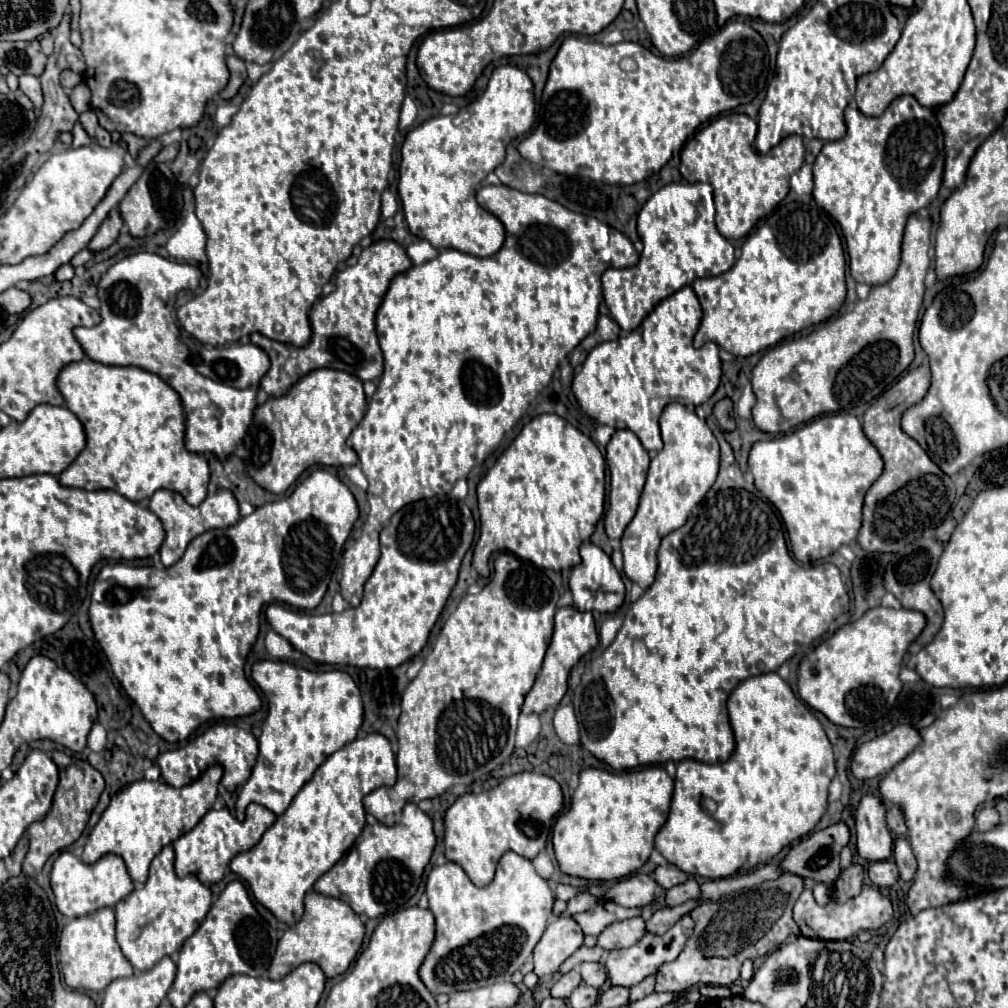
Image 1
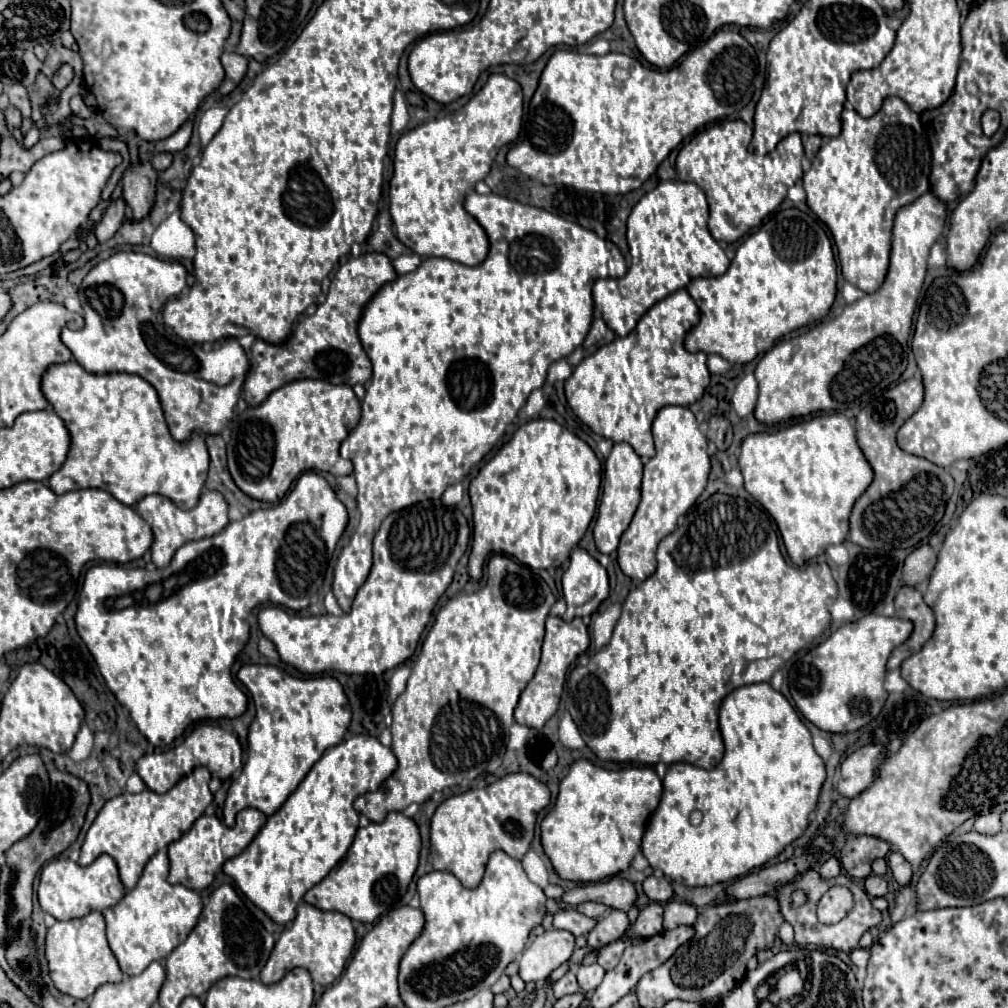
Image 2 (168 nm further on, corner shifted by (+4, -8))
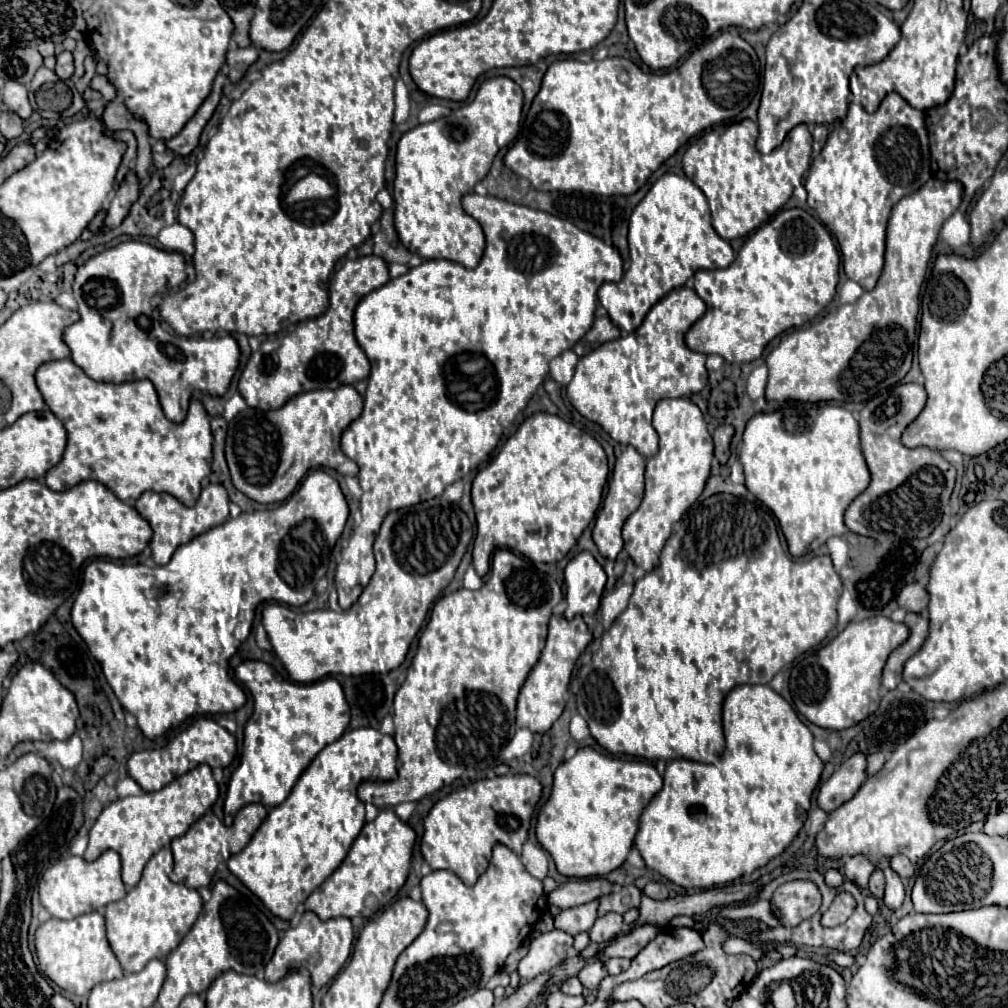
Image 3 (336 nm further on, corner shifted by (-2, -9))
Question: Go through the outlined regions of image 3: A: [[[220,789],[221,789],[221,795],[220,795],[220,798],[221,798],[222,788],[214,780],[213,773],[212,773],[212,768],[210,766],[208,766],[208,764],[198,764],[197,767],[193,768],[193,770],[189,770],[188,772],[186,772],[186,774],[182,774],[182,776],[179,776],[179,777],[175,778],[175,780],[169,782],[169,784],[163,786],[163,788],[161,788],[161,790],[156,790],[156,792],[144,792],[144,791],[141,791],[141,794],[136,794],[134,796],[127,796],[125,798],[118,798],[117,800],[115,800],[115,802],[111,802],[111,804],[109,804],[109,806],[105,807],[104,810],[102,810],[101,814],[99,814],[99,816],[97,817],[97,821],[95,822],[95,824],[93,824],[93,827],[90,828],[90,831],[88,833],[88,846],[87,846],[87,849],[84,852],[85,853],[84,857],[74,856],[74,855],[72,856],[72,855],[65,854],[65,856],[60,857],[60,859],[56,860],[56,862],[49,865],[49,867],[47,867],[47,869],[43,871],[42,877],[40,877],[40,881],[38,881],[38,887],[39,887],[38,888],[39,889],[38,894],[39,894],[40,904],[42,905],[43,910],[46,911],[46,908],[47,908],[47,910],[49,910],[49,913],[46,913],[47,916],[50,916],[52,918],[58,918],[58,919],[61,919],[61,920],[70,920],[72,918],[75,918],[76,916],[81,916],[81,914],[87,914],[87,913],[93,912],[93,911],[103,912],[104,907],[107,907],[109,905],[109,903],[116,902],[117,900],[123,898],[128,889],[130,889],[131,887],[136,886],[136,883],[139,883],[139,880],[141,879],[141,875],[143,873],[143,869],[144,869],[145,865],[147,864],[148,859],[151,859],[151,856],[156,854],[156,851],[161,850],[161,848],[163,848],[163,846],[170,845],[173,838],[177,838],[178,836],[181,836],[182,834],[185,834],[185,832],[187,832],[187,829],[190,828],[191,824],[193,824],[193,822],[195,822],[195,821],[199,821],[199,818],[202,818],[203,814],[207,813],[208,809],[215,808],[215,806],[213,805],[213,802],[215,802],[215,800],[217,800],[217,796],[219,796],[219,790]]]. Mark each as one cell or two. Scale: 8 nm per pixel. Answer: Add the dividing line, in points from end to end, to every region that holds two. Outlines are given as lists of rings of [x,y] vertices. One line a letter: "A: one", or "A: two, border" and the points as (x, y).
A: two, border (83, 858), (93, 860), (103, 851), (113, 849), (118, 854), (121, 881), (127, 889)

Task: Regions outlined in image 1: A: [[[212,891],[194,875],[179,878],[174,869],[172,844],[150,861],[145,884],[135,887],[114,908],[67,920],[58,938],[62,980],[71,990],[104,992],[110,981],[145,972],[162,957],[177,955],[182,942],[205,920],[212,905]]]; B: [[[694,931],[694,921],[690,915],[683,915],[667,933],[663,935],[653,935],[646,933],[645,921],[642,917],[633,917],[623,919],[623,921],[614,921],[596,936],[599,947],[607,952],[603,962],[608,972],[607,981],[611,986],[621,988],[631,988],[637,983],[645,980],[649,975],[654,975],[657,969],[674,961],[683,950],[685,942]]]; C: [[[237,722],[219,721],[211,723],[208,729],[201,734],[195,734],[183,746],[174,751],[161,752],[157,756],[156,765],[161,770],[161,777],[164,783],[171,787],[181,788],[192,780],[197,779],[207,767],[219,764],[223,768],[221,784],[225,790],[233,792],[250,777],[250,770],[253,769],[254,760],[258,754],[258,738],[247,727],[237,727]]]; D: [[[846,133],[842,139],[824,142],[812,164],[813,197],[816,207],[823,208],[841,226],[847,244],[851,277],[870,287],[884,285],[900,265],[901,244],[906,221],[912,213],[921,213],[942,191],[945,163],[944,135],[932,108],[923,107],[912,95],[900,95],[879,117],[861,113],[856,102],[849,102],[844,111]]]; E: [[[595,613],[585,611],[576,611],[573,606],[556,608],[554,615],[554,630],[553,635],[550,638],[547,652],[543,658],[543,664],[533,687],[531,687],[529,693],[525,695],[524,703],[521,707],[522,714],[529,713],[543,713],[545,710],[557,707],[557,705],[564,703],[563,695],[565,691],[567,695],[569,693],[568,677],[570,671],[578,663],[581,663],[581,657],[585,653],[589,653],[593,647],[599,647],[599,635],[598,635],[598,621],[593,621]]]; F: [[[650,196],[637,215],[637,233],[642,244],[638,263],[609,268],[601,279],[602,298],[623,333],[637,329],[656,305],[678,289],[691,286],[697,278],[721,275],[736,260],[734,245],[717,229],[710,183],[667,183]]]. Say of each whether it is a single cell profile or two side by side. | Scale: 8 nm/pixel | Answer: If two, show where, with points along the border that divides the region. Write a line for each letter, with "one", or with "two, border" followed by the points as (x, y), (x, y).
A: two, border (114, 908), (115, 940), (122, 954), (135, 971)
B: two, border (646, 934), (643, 934), (628, 946), (612, 948), (607, 953)
C: one
D: one
E: one
F: one

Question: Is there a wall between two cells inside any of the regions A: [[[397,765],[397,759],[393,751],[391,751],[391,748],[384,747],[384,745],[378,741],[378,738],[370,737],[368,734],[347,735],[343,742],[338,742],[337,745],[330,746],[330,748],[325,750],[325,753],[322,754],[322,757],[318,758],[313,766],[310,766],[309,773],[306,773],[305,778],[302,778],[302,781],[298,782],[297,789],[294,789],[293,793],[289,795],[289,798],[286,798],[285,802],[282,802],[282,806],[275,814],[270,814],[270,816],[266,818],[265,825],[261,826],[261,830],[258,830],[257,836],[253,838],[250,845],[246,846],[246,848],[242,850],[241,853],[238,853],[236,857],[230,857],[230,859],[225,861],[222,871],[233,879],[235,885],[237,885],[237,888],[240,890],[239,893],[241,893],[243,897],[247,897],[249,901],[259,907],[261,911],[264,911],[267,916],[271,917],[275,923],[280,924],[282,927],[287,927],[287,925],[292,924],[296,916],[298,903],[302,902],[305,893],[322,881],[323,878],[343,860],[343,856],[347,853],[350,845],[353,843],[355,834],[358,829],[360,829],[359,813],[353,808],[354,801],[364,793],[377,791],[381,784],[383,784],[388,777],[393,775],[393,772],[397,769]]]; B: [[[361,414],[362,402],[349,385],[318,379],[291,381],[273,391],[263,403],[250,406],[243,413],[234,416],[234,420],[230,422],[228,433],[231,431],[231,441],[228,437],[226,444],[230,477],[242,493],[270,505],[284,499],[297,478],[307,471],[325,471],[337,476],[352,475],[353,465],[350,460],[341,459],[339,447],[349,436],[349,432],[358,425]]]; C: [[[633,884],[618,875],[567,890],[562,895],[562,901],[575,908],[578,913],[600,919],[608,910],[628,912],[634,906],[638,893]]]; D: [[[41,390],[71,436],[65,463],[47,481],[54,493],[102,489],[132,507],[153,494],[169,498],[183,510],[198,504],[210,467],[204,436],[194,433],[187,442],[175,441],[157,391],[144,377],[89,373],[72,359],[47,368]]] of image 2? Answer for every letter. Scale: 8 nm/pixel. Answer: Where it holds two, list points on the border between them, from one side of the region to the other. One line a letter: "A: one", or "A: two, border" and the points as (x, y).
A: one
B: one
C: two, border (574, 907), (581, 902), (593, 900), (601, 902), (608, 909)
D: one

